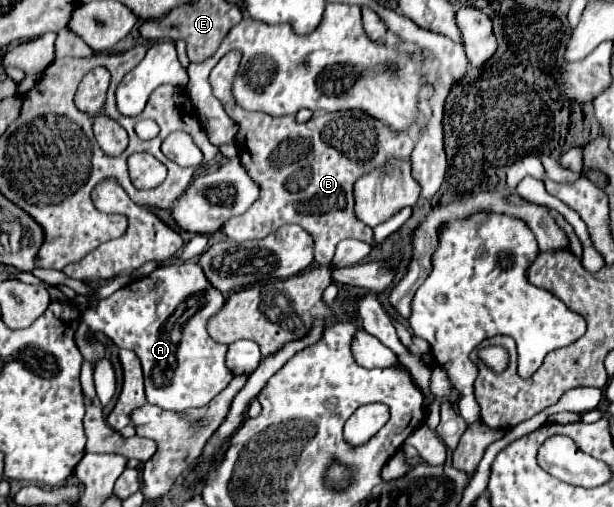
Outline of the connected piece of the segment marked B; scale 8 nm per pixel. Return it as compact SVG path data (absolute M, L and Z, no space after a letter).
M228 52L212 70L212 88L214 88L214 96L224 104L226 114L238 124L236 146L240 152L240 160L248 176L258 184L260 198L244 214L226 220L222 226L222 232L234 242L244 242L244 240L260 240L270 232L274 232L276 228L280 228L282 224L300 224L304 230L310 232L314 240L314 262L320 266L330 266L336 244L346 238L374 244L372 228L360 222L354 212L354 182L364 174L384 166L388 160L410 160L414 142L408 136L408 132L394 132L382 120L374 120L362 110L328 112L328 114L312 116L304 124L298 124L294 116L274 118L262 112L246 112L234 104L230 88L226 88L226 84L232 84L232 78L234 78L232 68L238 70L238 62L240 62L240 54Z

